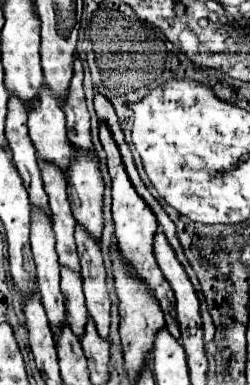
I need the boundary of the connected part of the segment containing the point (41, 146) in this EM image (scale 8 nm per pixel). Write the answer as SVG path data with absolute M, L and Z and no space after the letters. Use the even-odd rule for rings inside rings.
M42 83L38 99L28 103L28 129L38 155L66 171L72 155L66 137L66 117L46 83Z

